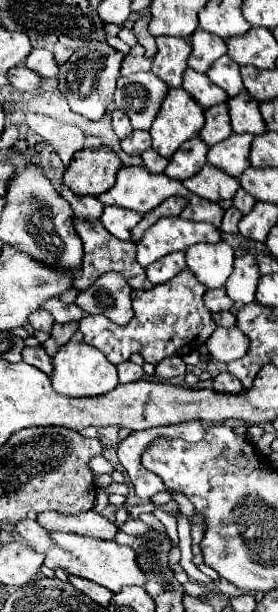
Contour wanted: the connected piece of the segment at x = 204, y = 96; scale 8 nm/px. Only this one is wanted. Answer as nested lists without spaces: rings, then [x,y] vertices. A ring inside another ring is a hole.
[[[187,69],[183,73],[183,89],[203,107],[209,109],[213,105],[219,105],[223,101],[227,101],[227,93],[223,89],[219,89],[215,83],[211,83],[211,79],[205,73],[197,73],[193,69]]]

